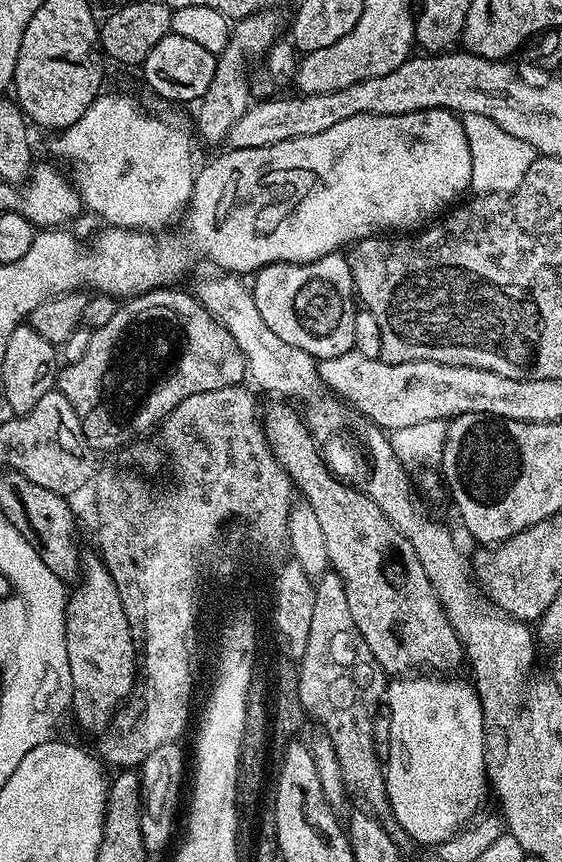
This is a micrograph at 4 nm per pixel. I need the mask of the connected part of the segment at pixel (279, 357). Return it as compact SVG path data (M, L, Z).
M236 274L216 275L220 276L208 276L205 280L198 281L196 288L194 287L194 295L200 301L201 306L212 313L212 316L232 335L237 346L244 351L244 358L248 361L247 375L250 380L253 380L251 383L257 389L265 388L268 392L277 392L280 395L277 397L280 398L304 396L311 390L312 384L319 385L321 381L316 357L306 354L306 350L298 350L298 346L290 346L290 342L282 342L282 338L278 338L278 334L274 334L274 330L270 330L270 326L266 326L262 314L258 314L258 306L254 302L249 285L243 284L240 281L243 279Z

